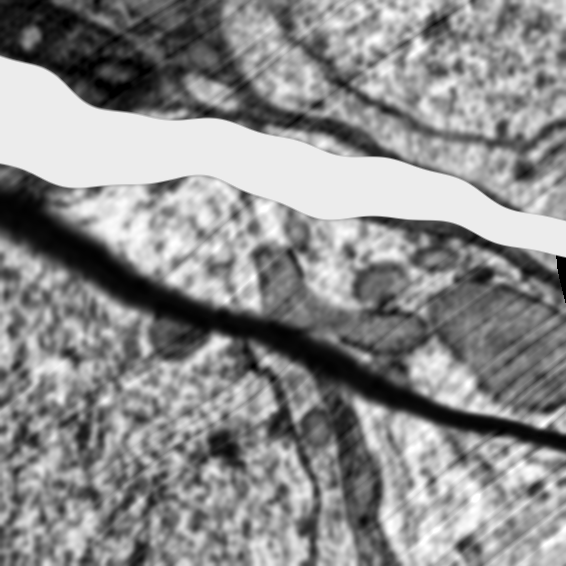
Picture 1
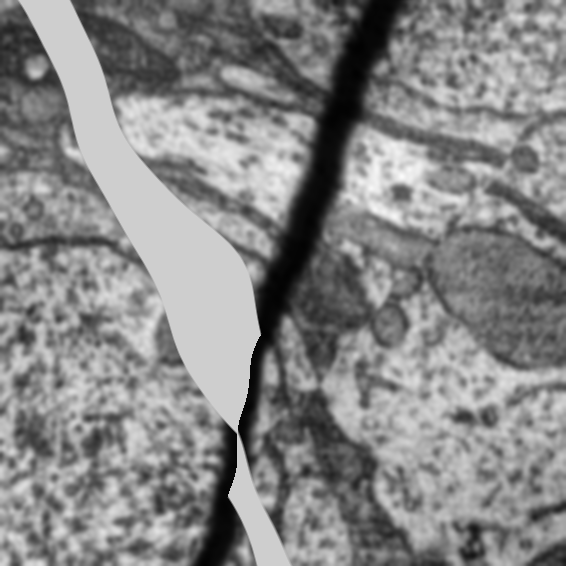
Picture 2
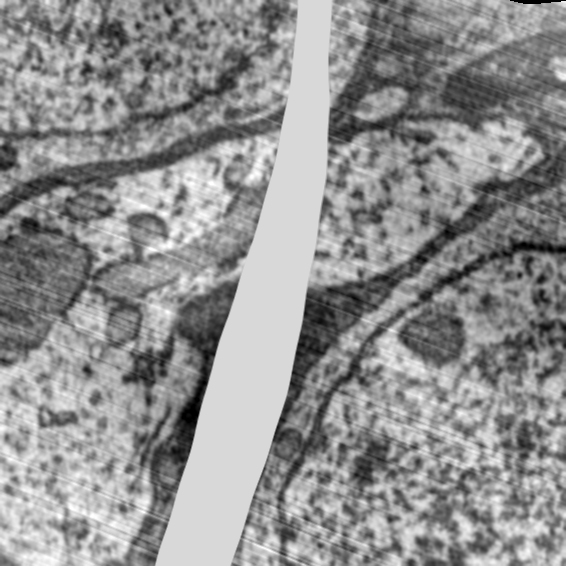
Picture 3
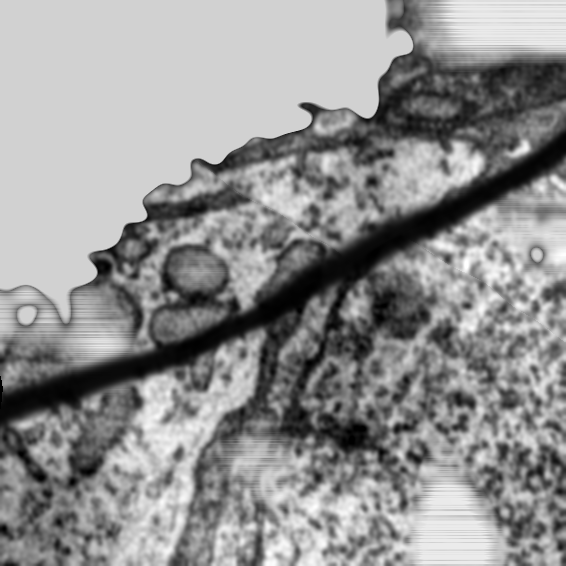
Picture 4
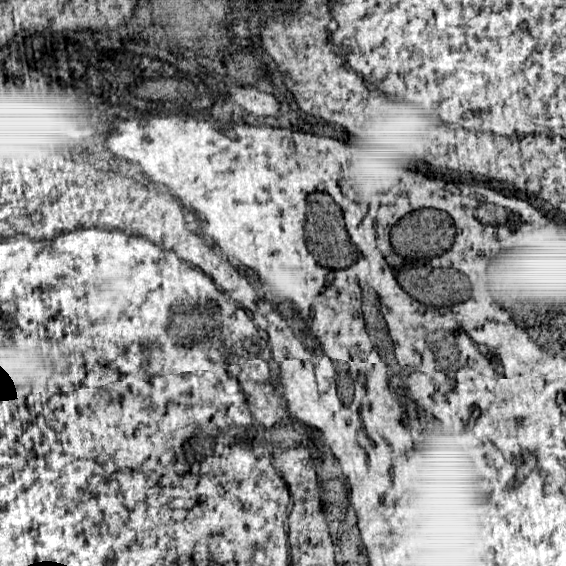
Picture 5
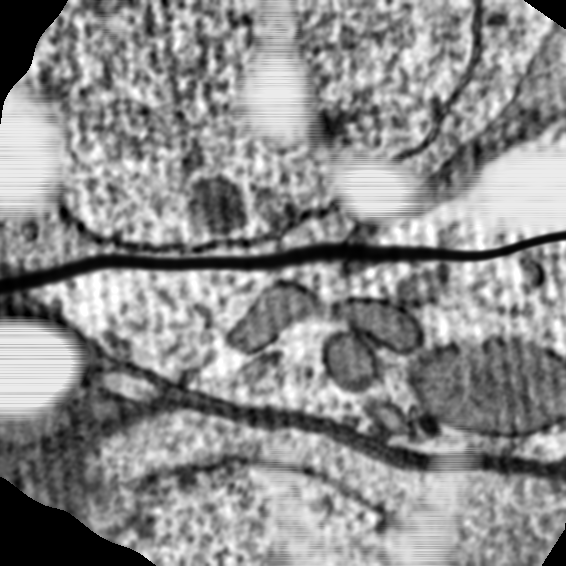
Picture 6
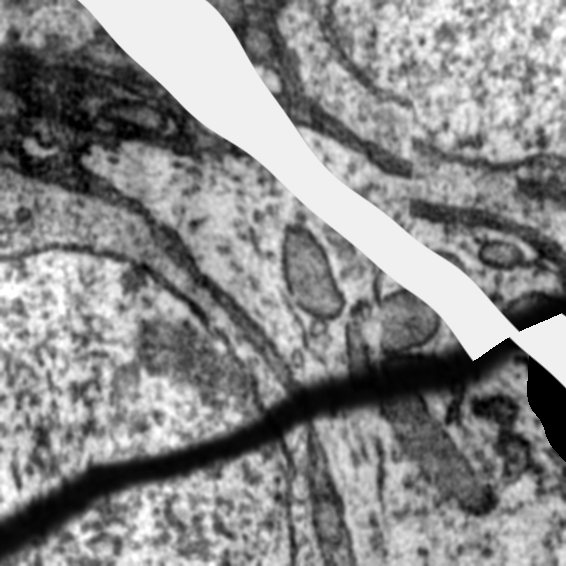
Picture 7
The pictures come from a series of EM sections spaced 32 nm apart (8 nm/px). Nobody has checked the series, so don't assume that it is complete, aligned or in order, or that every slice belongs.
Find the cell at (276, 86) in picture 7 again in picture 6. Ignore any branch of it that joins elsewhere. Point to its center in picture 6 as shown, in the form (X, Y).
(120, 383)

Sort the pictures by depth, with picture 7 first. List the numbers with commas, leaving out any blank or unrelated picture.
7, 5, 4, 6, 1, 3, 2

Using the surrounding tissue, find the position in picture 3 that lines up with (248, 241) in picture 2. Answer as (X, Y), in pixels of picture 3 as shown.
(453, 266)

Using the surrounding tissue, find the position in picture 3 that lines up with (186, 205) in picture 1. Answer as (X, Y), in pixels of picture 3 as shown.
(394, 157)

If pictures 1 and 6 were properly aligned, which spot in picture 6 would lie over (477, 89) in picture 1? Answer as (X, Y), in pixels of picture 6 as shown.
(340, 541)

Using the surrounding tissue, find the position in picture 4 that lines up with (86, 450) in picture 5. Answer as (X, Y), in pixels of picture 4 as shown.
(462, 440)

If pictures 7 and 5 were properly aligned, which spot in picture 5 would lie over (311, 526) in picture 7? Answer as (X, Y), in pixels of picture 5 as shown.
(316, 509)

